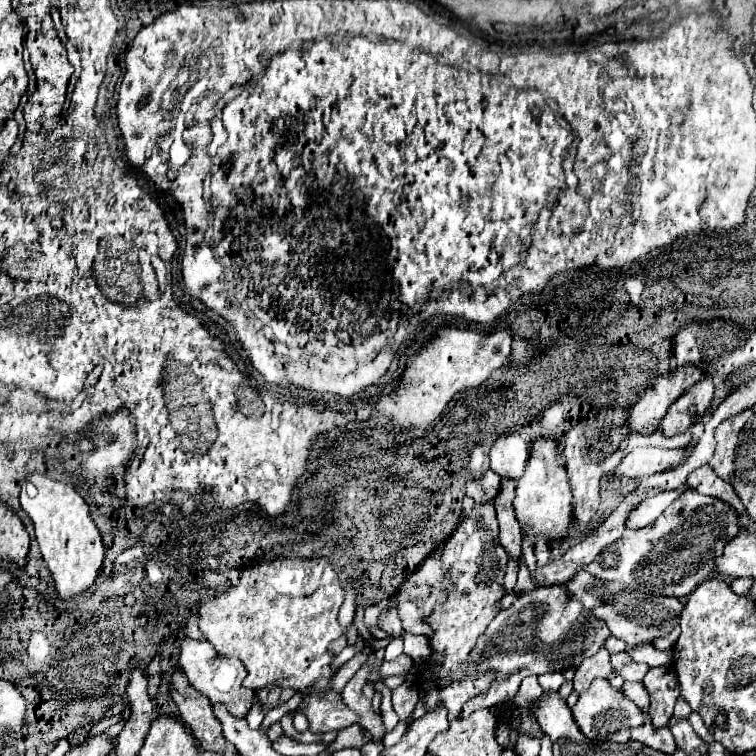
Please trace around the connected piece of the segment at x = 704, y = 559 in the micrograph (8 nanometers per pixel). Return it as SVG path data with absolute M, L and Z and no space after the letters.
M687 488L653 524L625 530L625 534L613 546L607 546L585 570L591 574L599 572L603 580L623 582L629 588L647 588L645 584L655 584L657 596L683 598L711 576L715 558L721 556L721 548L737 534L737 528L741 528L741 520L733 506L715 496L703 496Z

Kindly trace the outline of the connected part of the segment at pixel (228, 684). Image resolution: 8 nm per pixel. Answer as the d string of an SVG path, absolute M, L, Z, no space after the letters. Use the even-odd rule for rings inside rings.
M185 638L181 642L181 658L179 658L179 666L181 670L187 674L189 684L193 684L193 688L197 688L197 692L201 692L205 698L209 698L211 706L213 704L225 704L229 708L229 712L233 712L233 716L241 716L247 718L253 700L255 700L255 692L251 688L243 686L245 680L245 666L239 660L233 658L219 658L217 652L213 652L209 642L197 642L191 638Z

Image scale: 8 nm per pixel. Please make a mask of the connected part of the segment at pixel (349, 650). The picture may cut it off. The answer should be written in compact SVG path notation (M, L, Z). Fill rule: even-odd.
M355 646L345 647L339 655L334 657L331 663L331 668L333 669L340 668L343 664L347 663L355 654L356 654Z

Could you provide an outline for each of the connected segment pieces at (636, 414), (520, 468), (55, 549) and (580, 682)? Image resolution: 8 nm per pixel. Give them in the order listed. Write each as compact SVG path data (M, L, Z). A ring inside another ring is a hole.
M683 366L667 376L659 376L647 394L629 408L627 416L627 430L629 434L643 434L649 436L661 424L665 412L675 404L675 400L687 392L693 384L703 380L703 372L695 366Z
M517 432L505 434L495 440L489 458L491 458L489 466L493 468L493 472L497 472L501 478L517 482L525 472L525 464L529 458L529 444Z
M41 474L29 476L29 480L23 484L19 500L35 526L39 550L53 576L59 600L71 600L87 592L103 566L103 544L85 500L69 484L55 482Z
M601 648L595 656L587 658L575 672L575 678L573 678L573 690L577 694L585 692L585 688L589 688L589 684L595 680L595 678L605 678L609 680L613 674L613 666L611 666L611 654Z

